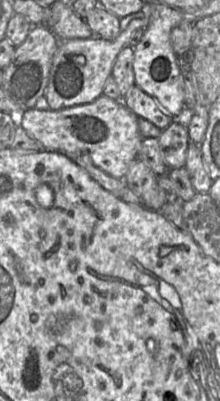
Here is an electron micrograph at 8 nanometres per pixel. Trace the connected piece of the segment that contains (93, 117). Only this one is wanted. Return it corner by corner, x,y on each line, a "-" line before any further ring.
105,95
91,103
76,105
60,110
31,108
19,115
19,125
38,143
38,150
60,152
68,158
87,157
91,163
106,174
117,179
124,179
130,165
138,157
142,140
138,117
122,101
113,100

